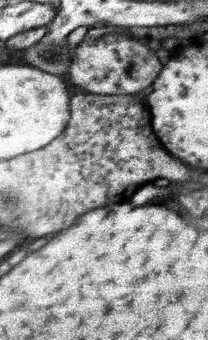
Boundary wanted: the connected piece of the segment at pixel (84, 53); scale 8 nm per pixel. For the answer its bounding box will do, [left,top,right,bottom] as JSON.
[69,33,162,95]

